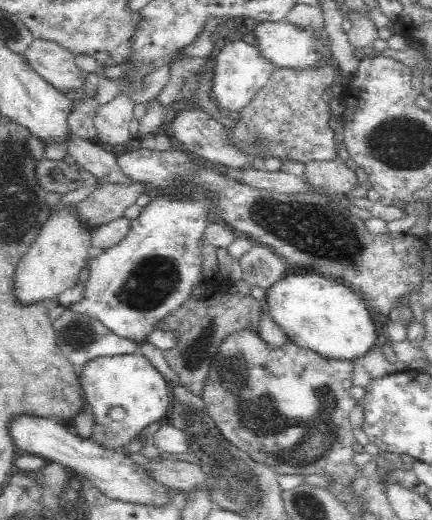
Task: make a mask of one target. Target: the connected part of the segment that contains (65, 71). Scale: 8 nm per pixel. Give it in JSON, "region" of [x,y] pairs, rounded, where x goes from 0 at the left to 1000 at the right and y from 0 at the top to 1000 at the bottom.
{"region":[[[79,75],[51,110],[81,140],[132,171],[150,179],[160,169],[178,169],[185,179],[192,177],[188,167],[201,142],[183,135],[174,108],[137,87]]]}

